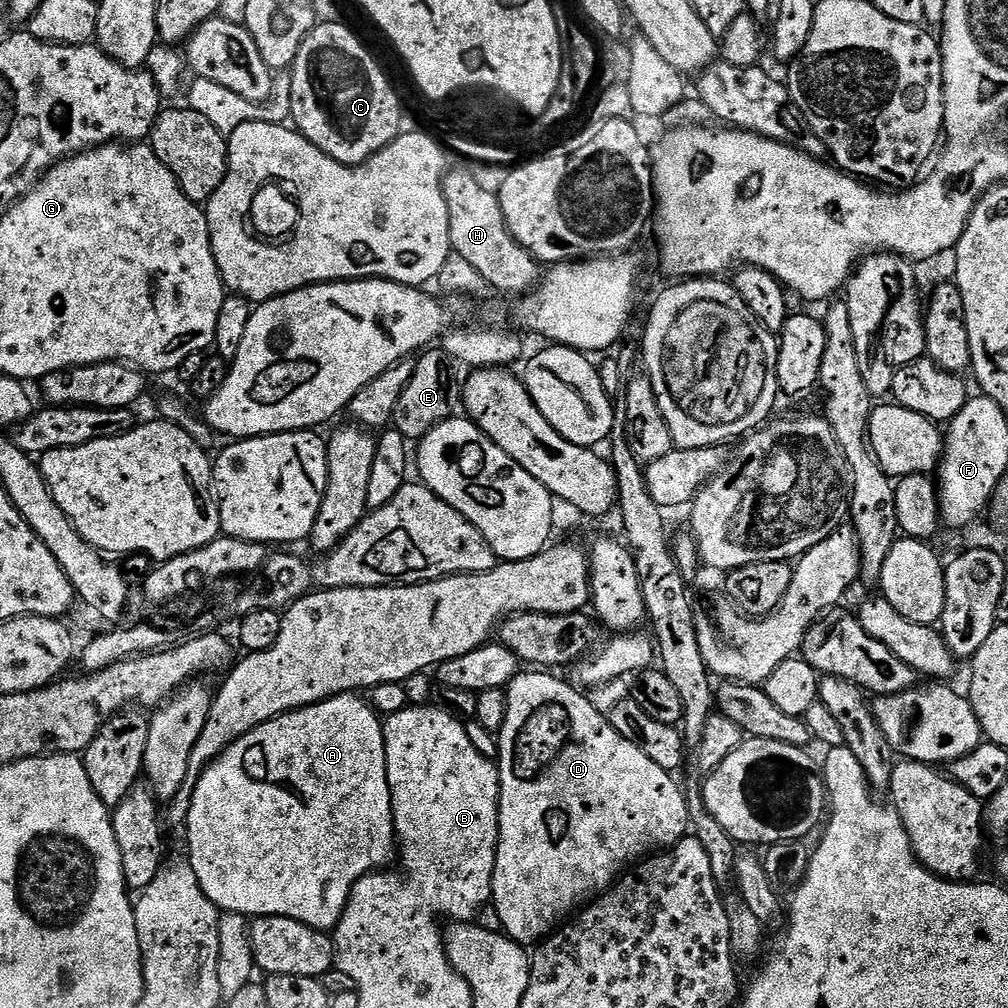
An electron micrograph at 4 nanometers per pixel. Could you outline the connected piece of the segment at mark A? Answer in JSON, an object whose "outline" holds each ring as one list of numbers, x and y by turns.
{"outline":[[360,694,332,696,317,704,287,712,275,720,266,722,238,738,232,745,213,760,198,778,195,790,192,791,192,802,188,811,186,829,188,828,188,865,198,877,198,886,214,902,221,913,237,912,245,918,262,916,285,916,294,918,319,932,331,933,340,925,340,919,348,905,350,894,361,883,363,876,384,868,398,852,396,839,396,822,392,809,392,791,386,770,386,742,382,717,367,699]]}

